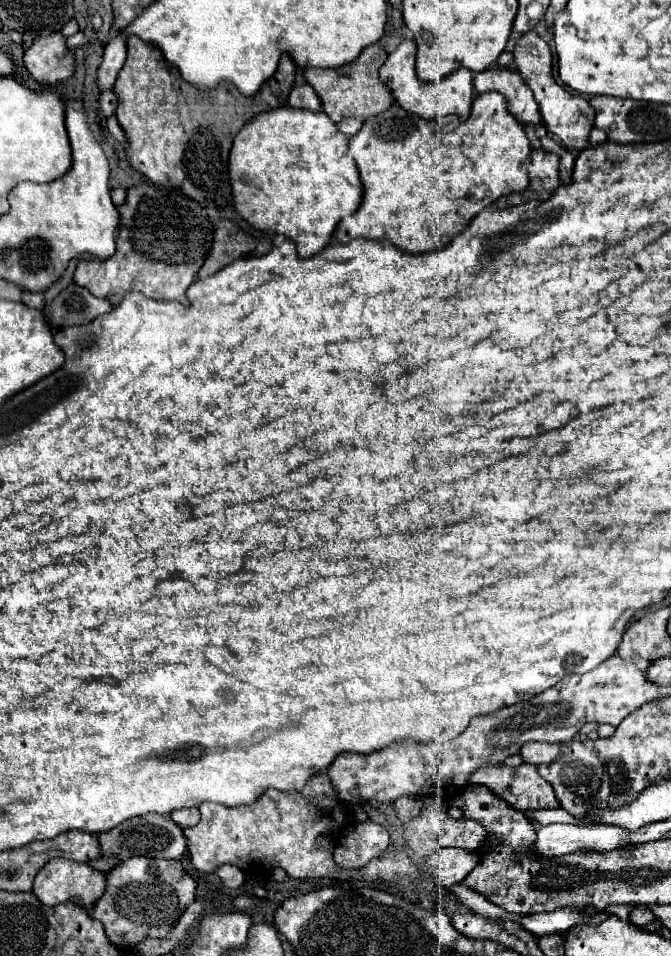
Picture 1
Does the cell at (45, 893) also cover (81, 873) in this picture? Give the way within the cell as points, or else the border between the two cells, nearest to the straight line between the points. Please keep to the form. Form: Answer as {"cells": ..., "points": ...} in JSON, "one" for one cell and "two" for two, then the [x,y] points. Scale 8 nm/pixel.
{"cells":"one","points":[[75,875]]}

